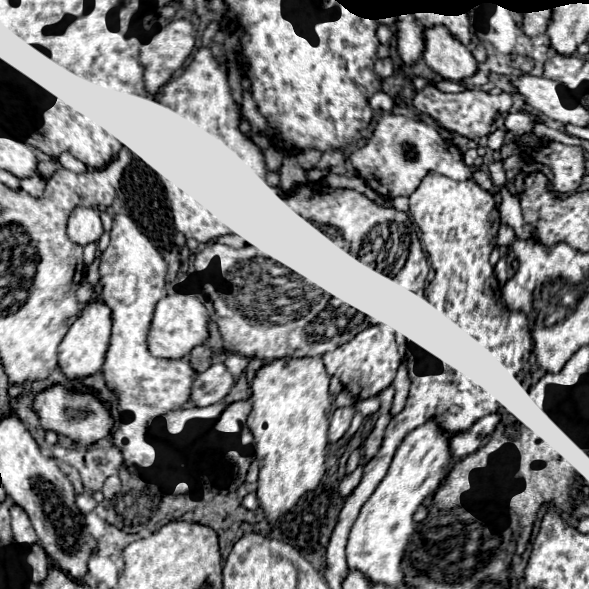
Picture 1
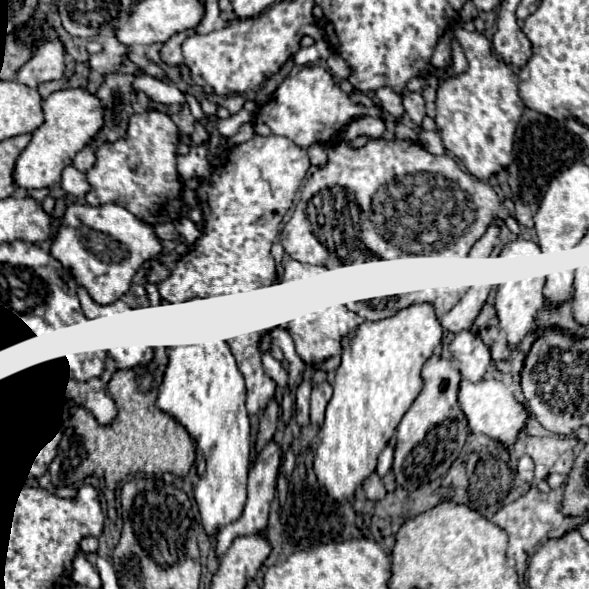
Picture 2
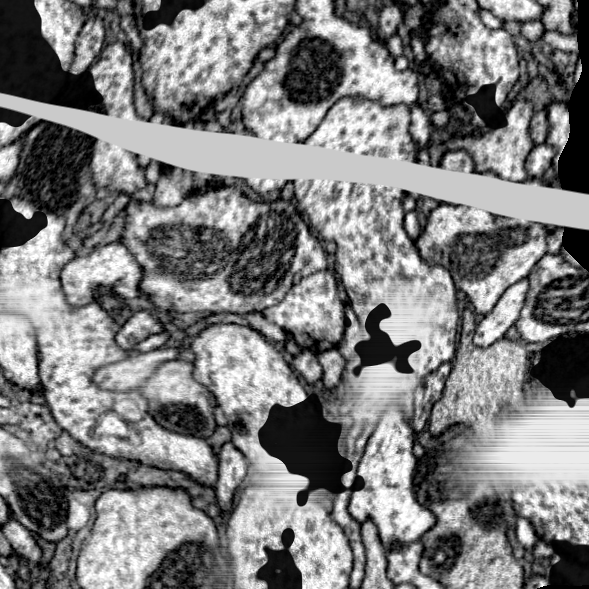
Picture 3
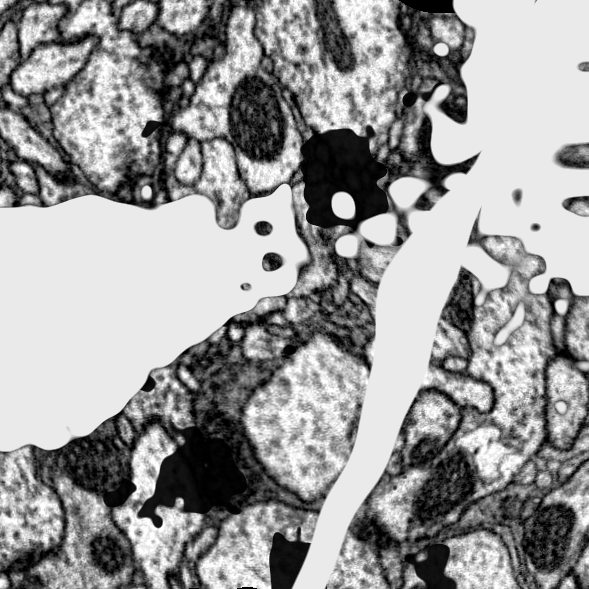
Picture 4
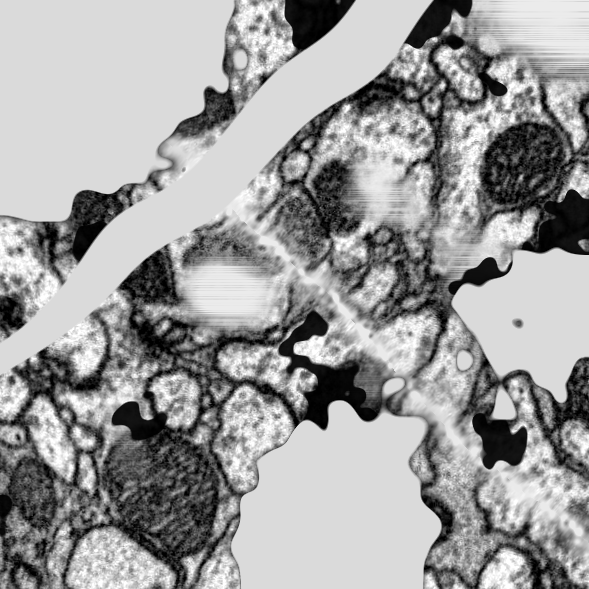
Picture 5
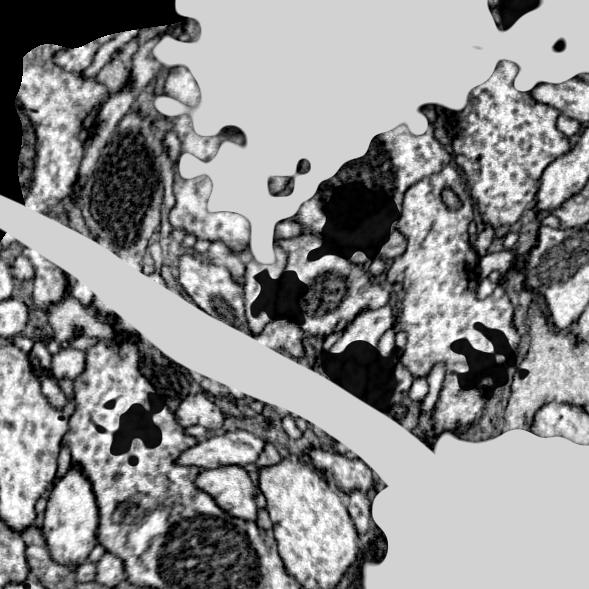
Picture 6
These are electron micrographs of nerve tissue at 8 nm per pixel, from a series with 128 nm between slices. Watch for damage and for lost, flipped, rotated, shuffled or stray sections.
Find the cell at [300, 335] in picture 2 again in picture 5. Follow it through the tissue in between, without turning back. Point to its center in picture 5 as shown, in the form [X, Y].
[377, 284]

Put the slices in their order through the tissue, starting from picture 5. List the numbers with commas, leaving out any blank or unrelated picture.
5, 6, 4, 3, 1, 2

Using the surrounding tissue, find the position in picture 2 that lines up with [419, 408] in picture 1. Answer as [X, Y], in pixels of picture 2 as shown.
[243, 356]

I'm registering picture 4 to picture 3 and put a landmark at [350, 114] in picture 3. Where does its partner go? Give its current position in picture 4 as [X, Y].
[224, 155]

